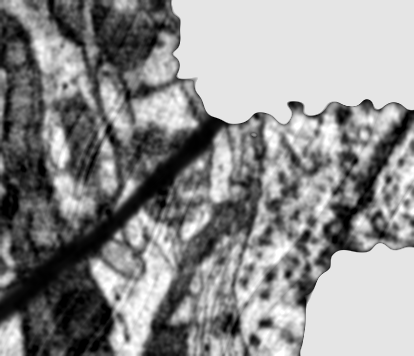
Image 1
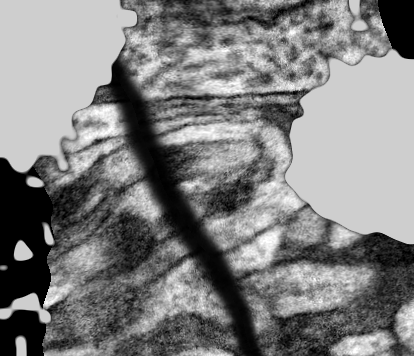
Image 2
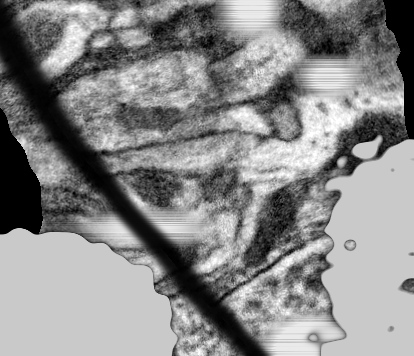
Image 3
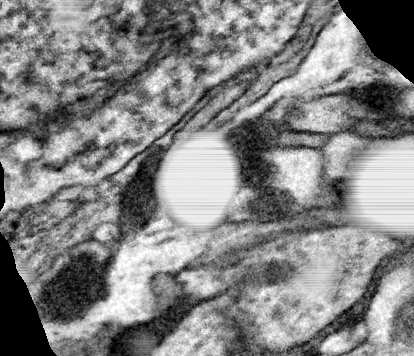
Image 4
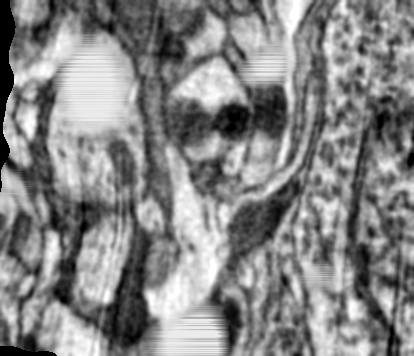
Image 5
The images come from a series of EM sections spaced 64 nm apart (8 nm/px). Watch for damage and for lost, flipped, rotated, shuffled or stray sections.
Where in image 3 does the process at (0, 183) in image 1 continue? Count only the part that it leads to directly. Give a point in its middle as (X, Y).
(126, 13)

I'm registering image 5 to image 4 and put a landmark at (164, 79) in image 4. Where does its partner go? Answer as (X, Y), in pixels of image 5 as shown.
(348, 150)

